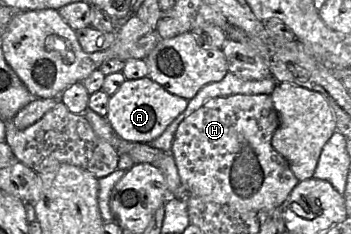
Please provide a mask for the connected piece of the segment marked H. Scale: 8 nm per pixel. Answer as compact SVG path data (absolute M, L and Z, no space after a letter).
M236 94L207 100L179 124L172 142L170 154L180 176L183 194L260 214L281 207L299 180L286 159L271 145L272 135L278 126L278 114L270 95Z

